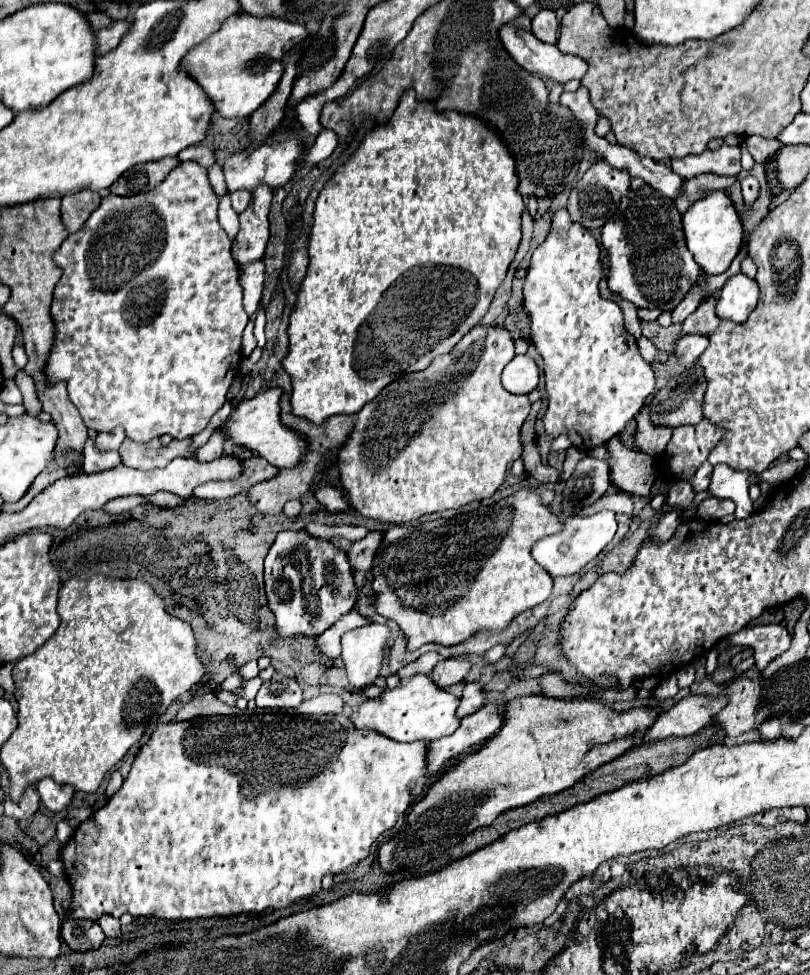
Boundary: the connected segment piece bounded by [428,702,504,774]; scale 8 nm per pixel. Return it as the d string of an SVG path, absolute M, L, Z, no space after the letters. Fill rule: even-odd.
M488 702L478 712L466 716L454 734L438 738L430 744L428 770L434 774L440 774L450 760L490 740L500 730L502 722L504 722L504 716L502 716L502 710L496 706L496 702Z

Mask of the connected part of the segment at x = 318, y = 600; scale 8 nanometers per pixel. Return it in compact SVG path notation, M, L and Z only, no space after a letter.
M304 530L280 532L264 566L268 606L276 614L278 634L320 636L340 616L348 614L356 602L356 586L346 552L328 540L308 536Z

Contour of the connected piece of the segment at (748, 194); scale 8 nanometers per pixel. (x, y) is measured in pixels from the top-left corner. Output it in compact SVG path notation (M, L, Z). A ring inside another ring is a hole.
M746 176L742 180L742 196L744 196L744 206L746 208L752 208L752 204L756 202L758 198L758 192L760 192L760 184L754 176Z

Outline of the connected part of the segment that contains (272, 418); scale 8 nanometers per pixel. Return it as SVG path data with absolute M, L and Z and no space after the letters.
M266 388L258 396L254 396L250 400L242 400L234 408L230 418L220 426L220 430L236 446L256 452L258 456L266 458L276 468L294 468L306 452L306 440L302 440L300 434L296 434L294 430L288 430L280 422L280 406L278 406L280 396L282 396L280 388Z

